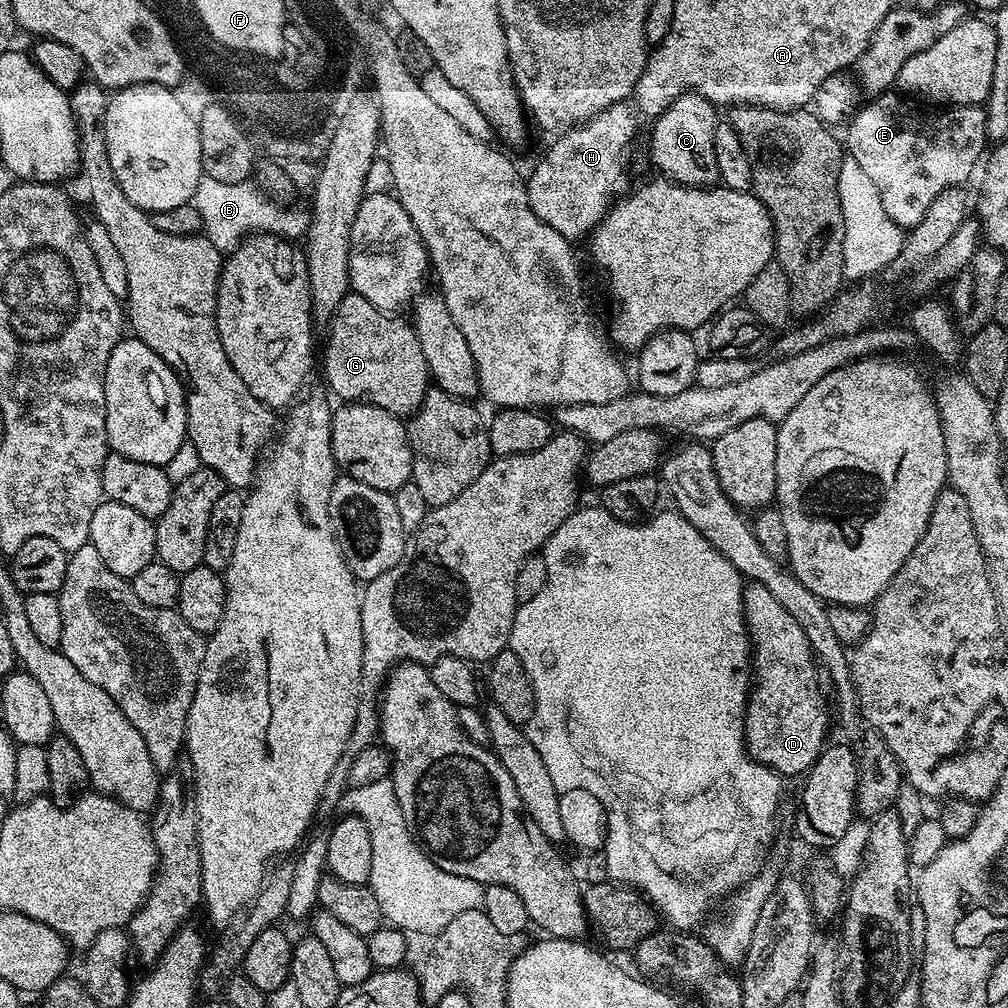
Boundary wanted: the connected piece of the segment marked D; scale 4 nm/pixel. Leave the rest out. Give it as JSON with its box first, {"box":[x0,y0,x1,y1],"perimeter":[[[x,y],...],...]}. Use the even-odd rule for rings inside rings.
{"box":[744,583,830,778],"perimeter":[[[745,583],[744,620],[748,624],[748,635],[753,642],[752,685],[748,693],[748,709],[744,715],[744,738],[748,753],[760,764],[773,768],[781,778],[803,777],[814,766],[829,739],[830,704],[822,690],[818,690],[818,661],[810,646],[810,638],[806,638],[802,626],[794,622],[794,614],[789,614],[786,606],[782,606],[782,602],[778,602],[778,598],[774,598],[774,594],[770,594],[770,590],[766,590],[766,586],[761,584]]]}

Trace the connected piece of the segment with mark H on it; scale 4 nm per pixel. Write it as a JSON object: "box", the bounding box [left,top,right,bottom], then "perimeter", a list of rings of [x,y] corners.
{"box":[527,103,642,242],"perimeter":[[[631,103],[615,104],[584,124],[555,137],[556,145],[544,152],[532,173],[527,173],[528,205],[546,226],[554,226],[569,242],[591,237],[617,195],[616,187],[628,168],[636,127],[642,123]]]}

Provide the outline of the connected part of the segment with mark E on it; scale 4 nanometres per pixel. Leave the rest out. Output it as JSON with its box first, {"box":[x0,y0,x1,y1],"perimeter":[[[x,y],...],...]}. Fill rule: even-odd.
{"box":[846,90,989,230],"perimeter":[[[896,90],[883,92],[868,103],[857,108],[847,121],[846,152],[874,178],[887,219],[910,230],[922,222],[930,202],[942,190],[963,185],[972,167],[981,163],[984,144],[989,143],[986,111],[978,104],[921,106]]]}

